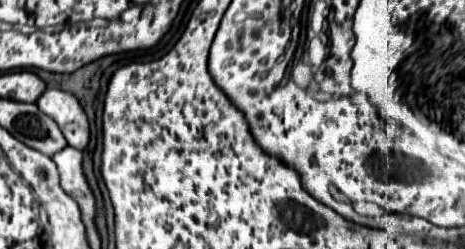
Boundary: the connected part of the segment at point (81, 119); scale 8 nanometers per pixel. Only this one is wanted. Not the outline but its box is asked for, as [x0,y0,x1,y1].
[37,89,89,151]

